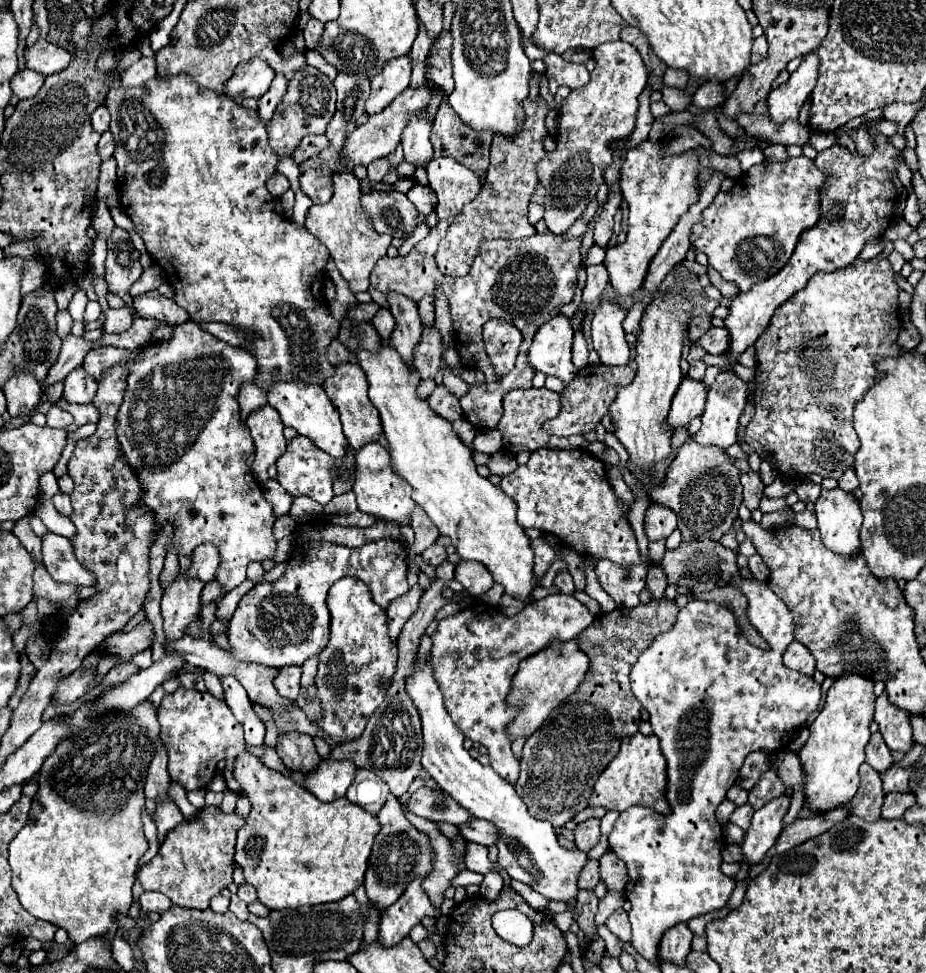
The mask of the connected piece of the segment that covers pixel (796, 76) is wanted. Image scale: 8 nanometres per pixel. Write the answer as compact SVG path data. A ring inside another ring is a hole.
M814 52L802 58L802 64L796 72L790 74L790 80L768 96L768 112L774 124L784 124L788 118L798 122L798 114L806 98L810 96L818 76L818 56Z

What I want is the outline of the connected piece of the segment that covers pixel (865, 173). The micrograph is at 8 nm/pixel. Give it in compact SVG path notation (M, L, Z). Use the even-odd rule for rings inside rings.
M872 130L870 136L874 142L874 152L870 156L854 154L838 144L818 152L814 162L818 170L826 174L824 186L820 188L820 220L816 226L812 226L800 236L792 258L776 276L764 282L756 282L748 292L740 292L732 300L730 314L724 320L732 336L728 352L732 364L736 364L738 356L760 338L772 318L772 312L784 300L788 300L788 296L804 288L816 272L834 272L850 266L868 240L884 236L894 214L894 200L898 196L892 176L898 168L902 152L892 146L888 136L876 130Z

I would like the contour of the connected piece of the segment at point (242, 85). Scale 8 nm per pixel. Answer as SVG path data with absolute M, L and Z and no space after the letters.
M250 60L238 64L232 78L224 84L224 96L234 100L236 104L246 98L258 100L268 92L274 74L276 72L268 64L264 64L264 60Z

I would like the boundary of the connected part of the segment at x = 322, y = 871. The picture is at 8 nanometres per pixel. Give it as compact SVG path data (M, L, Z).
M178 688L174 694L166 694L162 704L158 706L158 722L162 726L160 738L164 740L170 758L168 772L174 782L182 784L186 790L204 788L216 774L218 762L224 760L226 762L224 778L226 778L227 788L237 794L242 792L248 794L252 802L252 810L246 818L246 824L238 830L234 860L244 870L246 882L256 888L258 900L268 910L334 902L352 894L364 882L364 872L368 868L368 856L374 844L374 836L380 830L376 816L352 804L348 798L320 802L312 792L294 784L292 778L266 768L256 756L252 756L246 750L242 726L236 722L226 702L212 696L210 692Z

